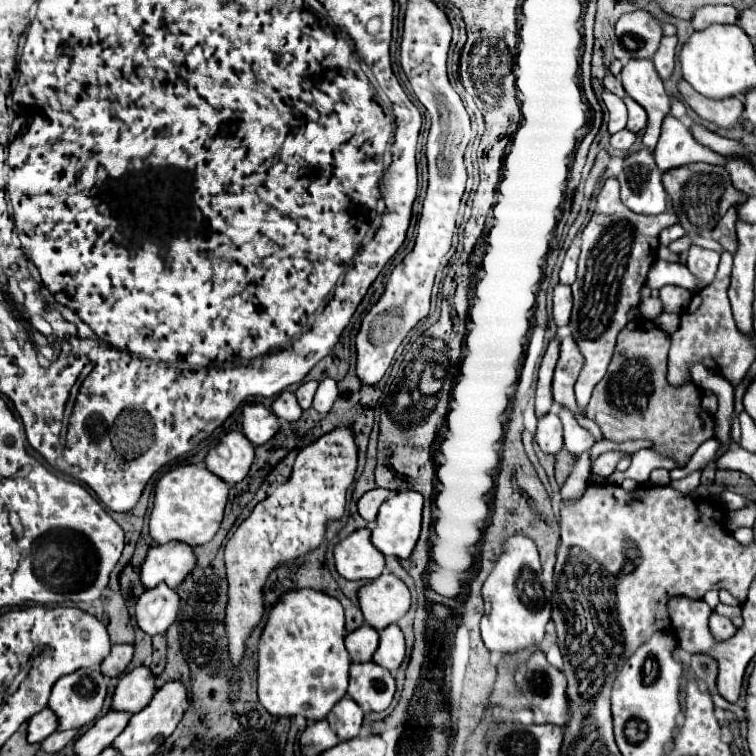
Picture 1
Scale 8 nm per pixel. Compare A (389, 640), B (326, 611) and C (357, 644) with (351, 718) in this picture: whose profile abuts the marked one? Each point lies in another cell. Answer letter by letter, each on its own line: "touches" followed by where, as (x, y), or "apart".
A: apart
B: touches (335, 704)
C: apart

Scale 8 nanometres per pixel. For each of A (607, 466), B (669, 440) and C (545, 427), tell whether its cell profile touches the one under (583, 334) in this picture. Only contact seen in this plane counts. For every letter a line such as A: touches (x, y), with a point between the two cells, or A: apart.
A: apart
B: touches (608, 365)
C: apart

